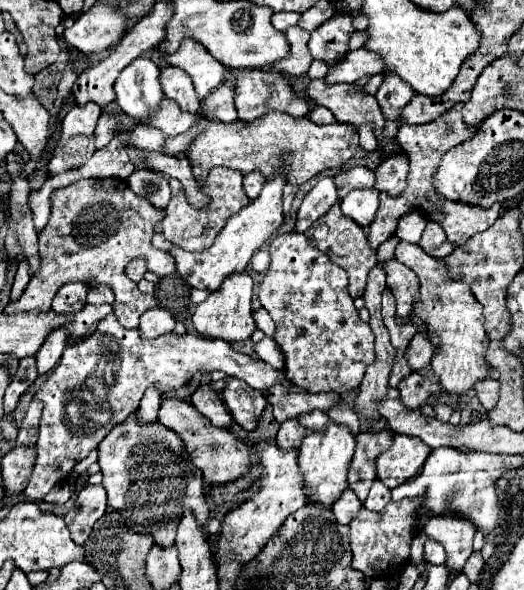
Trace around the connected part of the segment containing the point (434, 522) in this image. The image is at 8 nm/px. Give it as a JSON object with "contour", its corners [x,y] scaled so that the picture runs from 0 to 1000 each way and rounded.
{"contour":[[[845,873],[823,876],[811,890],[811,903],[819,914],[830,914],[849,927],[853,971],[884,971],[884,954],[891,954],[903,934],[906,893],[884,876]]]}

